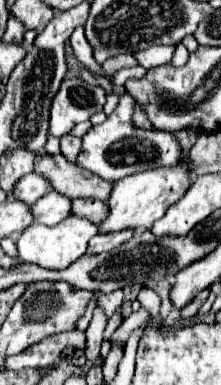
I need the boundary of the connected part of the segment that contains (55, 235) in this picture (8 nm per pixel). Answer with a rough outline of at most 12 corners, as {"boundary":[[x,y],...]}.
{"boundary":[[68,217],[32,223],[18,239],[24,263],[66,269],[88,251],[98,225]]}

